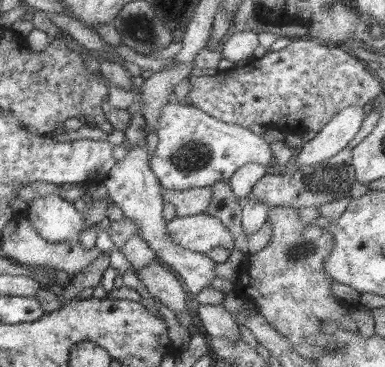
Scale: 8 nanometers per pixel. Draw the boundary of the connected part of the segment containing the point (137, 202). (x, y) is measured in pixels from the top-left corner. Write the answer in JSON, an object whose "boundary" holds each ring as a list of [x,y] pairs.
{"boundary":[[[130,147],[126,156],[122,160],[116,161],[116,164],[110,169],[107,179],[103,180],[108,194],[118,205],[126,217],[134,219],[140,229],[140,236],[145,240],[148,246],[155,252],[161,263],[164,263],[170,270],[178,272],[185,280],[187,292],[197,295],[201,289],[211,286],[216,277],[214,272],[215,263],[211,260],[209,254],[197,253],[176,244],[166,232],[166,222],[162,217],[162,208],[165,204],[163,200],[163,187],[159,183],[159,178],[150,168],[148,151],[144,147]]]}

